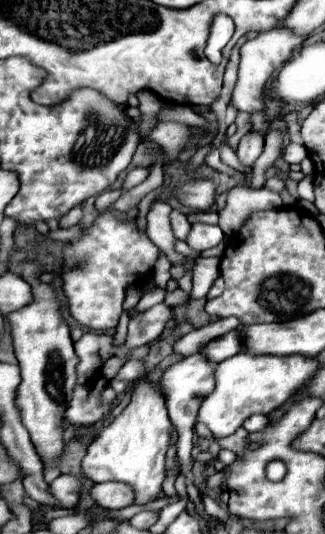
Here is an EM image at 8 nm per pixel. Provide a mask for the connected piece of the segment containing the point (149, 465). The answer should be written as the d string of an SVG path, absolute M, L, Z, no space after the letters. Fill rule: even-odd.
M136 384L132 402L88 446L82 460L82 472L95 483L116 481L132 486L134 504L144 506L162 492L171 438L172 422L164 408L160 388L156 384Z

